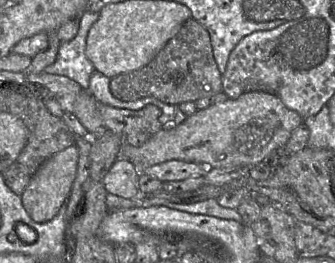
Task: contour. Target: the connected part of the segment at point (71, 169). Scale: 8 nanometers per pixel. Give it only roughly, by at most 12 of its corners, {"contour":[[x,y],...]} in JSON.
{"contour":[[78,148],[40,165],[21,195],[26,212],[45,223],[70,195]]}

